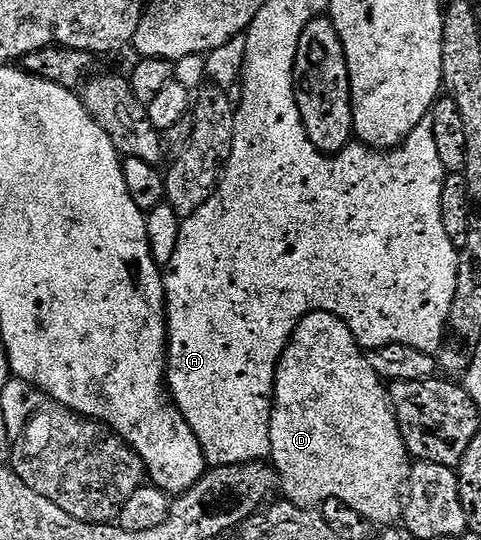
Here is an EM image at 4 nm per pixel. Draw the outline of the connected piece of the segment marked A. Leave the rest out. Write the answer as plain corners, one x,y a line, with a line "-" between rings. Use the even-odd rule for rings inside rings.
246,35
250,39
259,39
259,43
255,43
255,47
251,47
251,55
248,55
245,51
242,54
243,69
241,74
241,86
243,85
243,96
240,97
238,103
238,110
235,112
235,132
233,133
233,145
231,146
231,155
228,157
227,162
220,174
219,185
215,188
215,191
209,197
209,201
205,201
205,205
201,205
201,209
197,209
191,215
186,216
182,220
179,228
179,244
177,249
173,249
173,257
165,264
165,274
163,277
163,292
167,298
165,304
165,338
167,340
167,377
166,385
167,390
171,396
172,403
175,404
175,408
180,411
185,417
185,421
189,425
189,429
193,429
193,433
197,437
197,441
201,445
204,457
209,460
211,467
228,467
229,465
241,465
244,461
248,463
258,463
260,461
270,460
271,457
271,413
273,410
273,400
275,398
275,370
279,364
279,358
285,353
288,343
291,341
291,334
297,329
297,325
302,321
305,315
308,315
310,311
324,311
330,315
336,315
341,322
346,323
347,328
353,333
353,337
358,341
359,346
362,347
365,343
384,343
385,346
403,345
411,346
415,350
421,350
423,352
435,353
442,343
445,343
445,336
448,334
449,329
441,329
441,323
449,323
451,318
451,306
453,305
453,297
457,293
457,281
459,280
459,251
457,250
457,243
451,240
451,235
447,232
448,220
443,214
443,193
445,190
445,184
443,184
443,178
448,178
449,173
441,165
441,157
437,153
437,137
433,137
433,121
430,117
422,119
421,122
413,129
413,133
409,133
409,137
404,139
402,144
394,149
376,149
366,146
358,141
352,141
343,148
342,151
335,154
327,154
318,151
313,145
313,141
309,141
309,137
305,133
305,125
301,121
301,113
297,109
297,101
295,100
295,64
291,61
291,47
287,47
287,35
283,35
283,39
275,39
275,35
271,35
271,39
267,39
267,35
-
263,39
267,39
267,43
279,43
279,47
267,47
267,43
263,43
-
329,183
345,183
345,197
349,195
349,227
345,223
345,237
337,237
339,239
339,245
337,247
327,247
331,253
329,257
333,259
335,263
335,269
337,267
343,267
347,269
347,273
351,275
349,283
351,283
351,291
231,291
231,285
247,285
245,283
245,269
257,269
255,267
255,261
279,261
279,253
273,257
273,245
279,245
279,215
285,215
285,211
291,211
295,213
295,207
299,207
299,197
311,197
311,185
329,185

